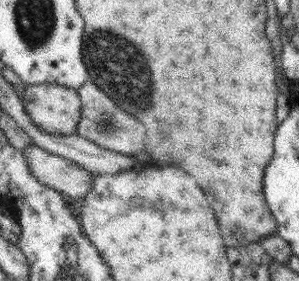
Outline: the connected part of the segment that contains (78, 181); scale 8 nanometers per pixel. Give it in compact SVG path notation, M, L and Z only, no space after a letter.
M33 143L24 147L22 154L31 173L43 185L58 191L70 202L82 201L92 188L92 173L73 162Z

